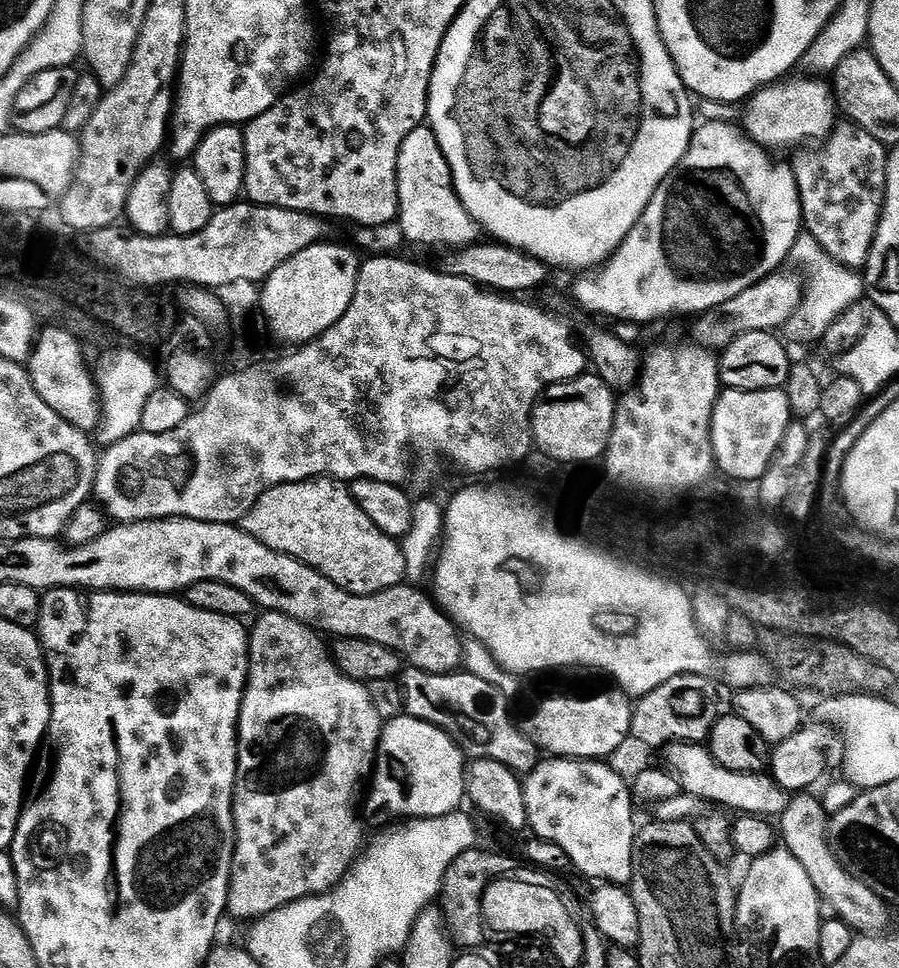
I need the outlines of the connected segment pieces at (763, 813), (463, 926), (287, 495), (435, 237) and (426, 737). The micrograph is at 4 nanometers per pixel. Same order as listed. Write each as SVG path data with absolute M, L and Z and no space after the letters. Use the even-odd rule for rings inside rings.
M673 742L663 749L663 763L667 765L673 776L680 782L685 793L697 796L700 800L709 800L712 804L725 804L728 808L741 808L744 814L755 814L761 818L772 818L777 815L781 807L781 789L774 786L771 775L739 776L722 766L718 766L715 758L708 753L707 747L696 742ZM744 796L752 796L747 800ZM776 807L777 812L776 812ZM776 812L776 813L775 813Z
M477 846L464 852L454 861L450 872L444 876L444 885L440 888L438 903L444 912L443 927L447 935L464 950L476 950L484 940L486 925L484 922L484 892L501 878L517 875L516 864L508 856L499 856L496 852L483 852Z
M317 476L302 482L279 484L266 490L266 494L262 494L262 498L258 498L258 502L254 502L254 506L244 515L242 527L251 536L258 538L258 542L270 546L270 550L309 564L330 582L334 582L350 594L369 596L382 590L397 588L405 583L407 576L404 575L410 568L403 547L379 529L363 512L362 506L352 495L347 483L334 480L331 476Z
M431 127L415 128L406 138L406 142L402 142L402 150L398 154L396 177L398 178L398 202L400 203L398 225L400 224L406 239L414 244L437 244L437 246L444 246L447 240L465 240L467 244L470 244L477 239L478 225L465 210L464 203L460 201L460 195L456 192L452 181L452 168L442 154L438 146L438 138L432 133Z
M399 714L392 721L385 723L380 730L380 738L374 755L374 771L371 773L372 789L368 792L368 805L363 805L362 812L368 815L368 820L376 830L384 830L397 822L407 821L409 818L423 818L425 816L445 816L457 811L460 803L465 803L466 789L464 777L466 775L466 757L460 747L444 732L432 724L422 722L418 718L407 714Z

